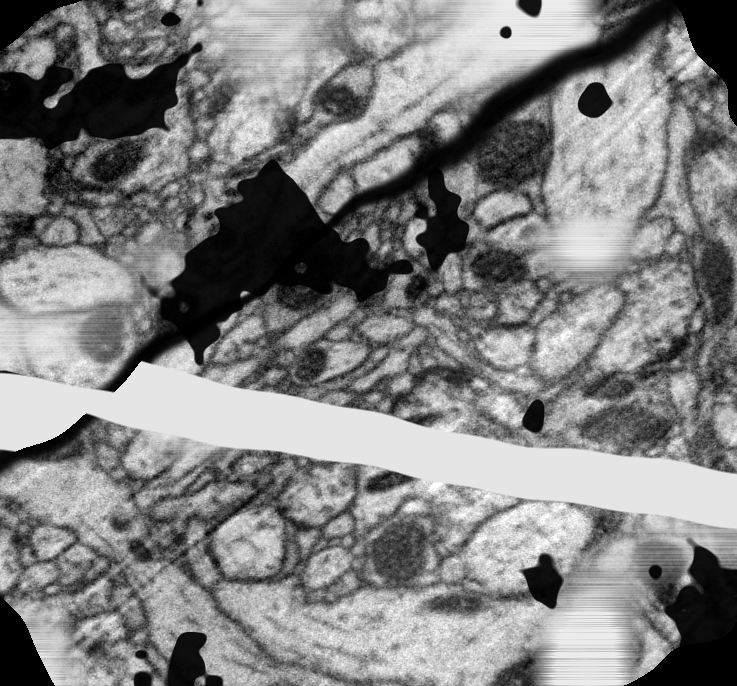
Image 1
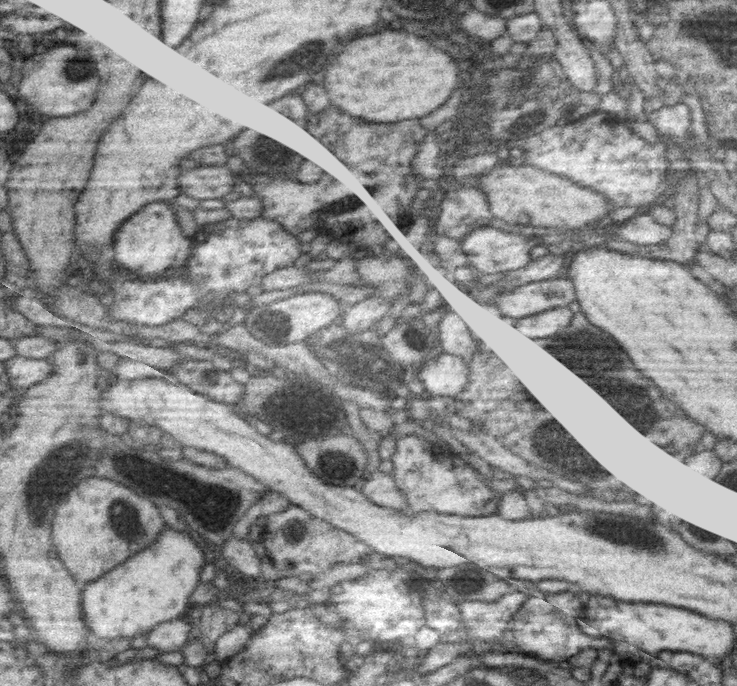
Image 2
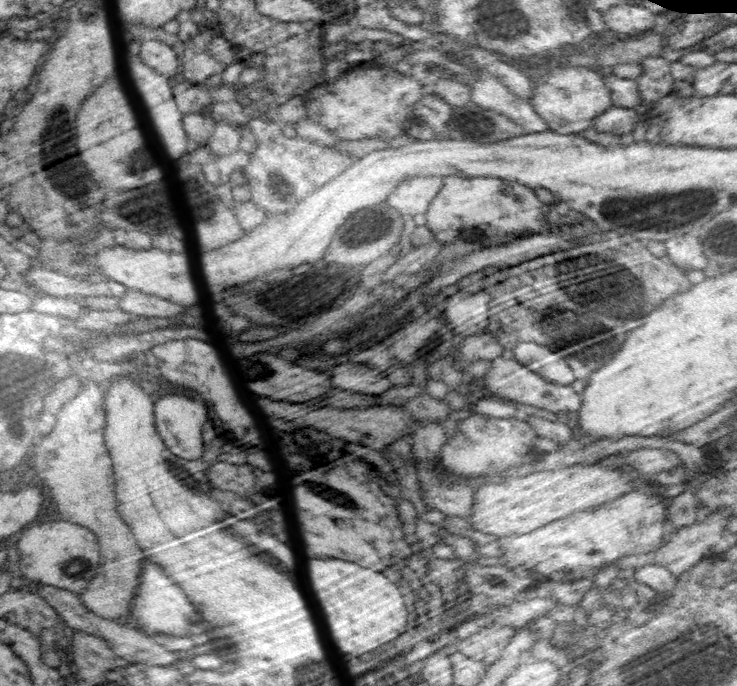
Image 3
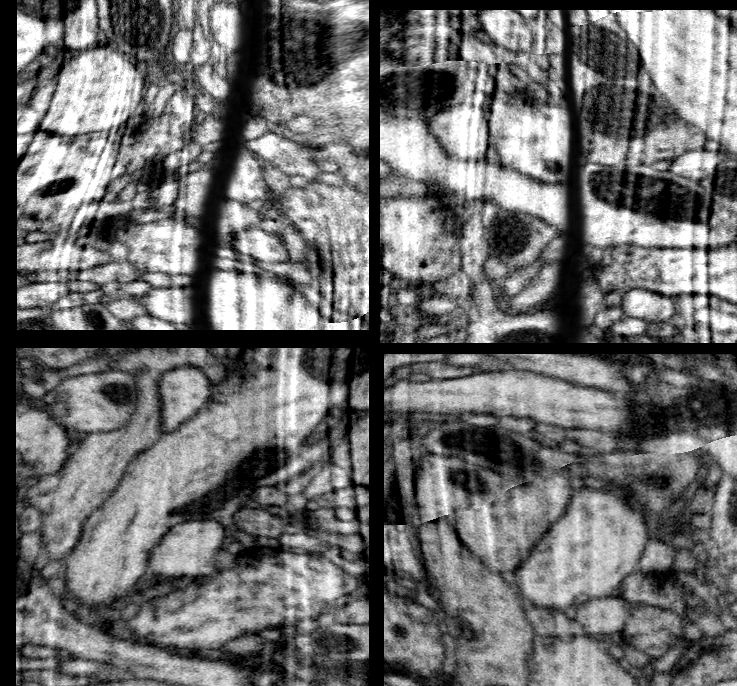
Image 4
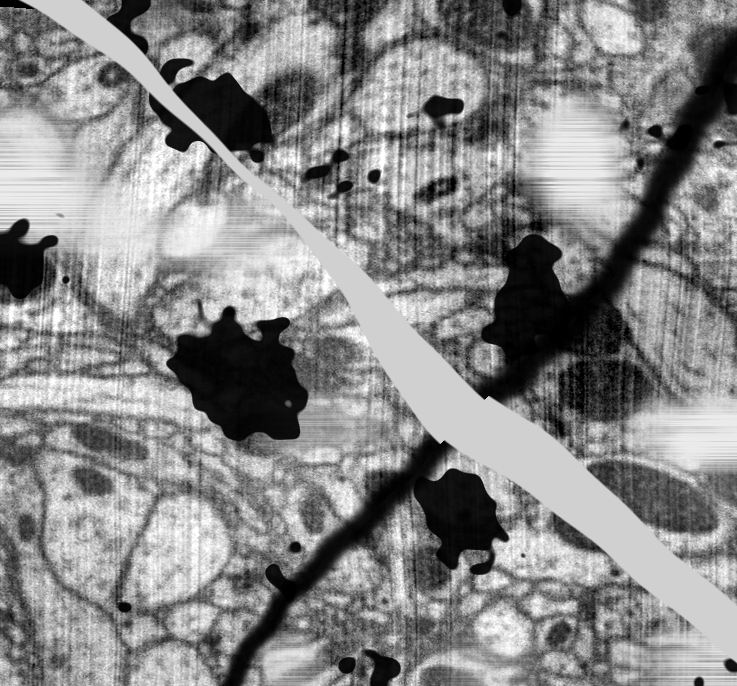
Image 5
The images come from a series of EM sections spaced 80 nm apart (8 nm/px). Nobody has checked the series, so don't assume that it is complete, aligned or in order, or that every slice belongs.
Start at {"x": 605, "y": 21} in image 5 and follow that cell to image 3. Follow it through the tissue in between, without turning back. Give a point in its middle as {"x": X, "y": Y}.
{"x": 532, "y": 682}

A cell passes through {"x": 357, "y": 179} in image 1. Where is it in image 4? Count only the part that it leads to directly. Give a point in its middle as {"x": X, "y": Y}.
{"x": 555, "y": 145}

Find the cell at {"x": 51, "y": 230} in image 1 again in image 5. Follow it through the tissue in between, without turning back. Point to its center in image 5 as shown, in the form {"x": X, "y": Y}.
{"x": 194, "y": 621}

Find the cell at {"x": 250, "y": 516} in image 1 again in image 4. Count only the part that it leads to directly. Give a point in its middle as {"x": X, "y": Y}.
{"x": 183, "y": 554}

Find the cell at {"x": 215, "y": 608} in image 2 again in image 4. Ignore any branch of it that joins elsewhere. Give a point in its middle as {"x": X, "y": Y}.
{"x": 654, "y": 632}

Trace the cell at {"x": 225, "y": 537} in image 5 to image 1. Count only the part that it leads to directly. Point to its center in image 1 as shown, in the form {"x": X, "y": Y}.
{"x": 42, "y": 278}

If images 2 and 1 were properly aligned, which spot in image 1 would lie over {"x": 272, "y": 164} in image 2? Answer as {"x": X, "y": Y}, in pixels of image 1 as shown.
{"x": 394, "y": 540}

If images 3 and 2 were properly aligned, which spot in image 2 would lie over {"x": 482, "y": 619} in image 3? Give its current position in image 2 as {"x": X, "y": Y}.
{"x": 534, "y": 81}

